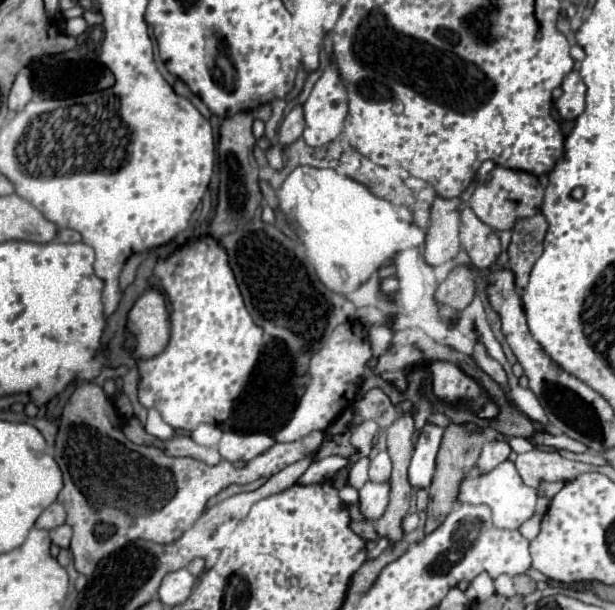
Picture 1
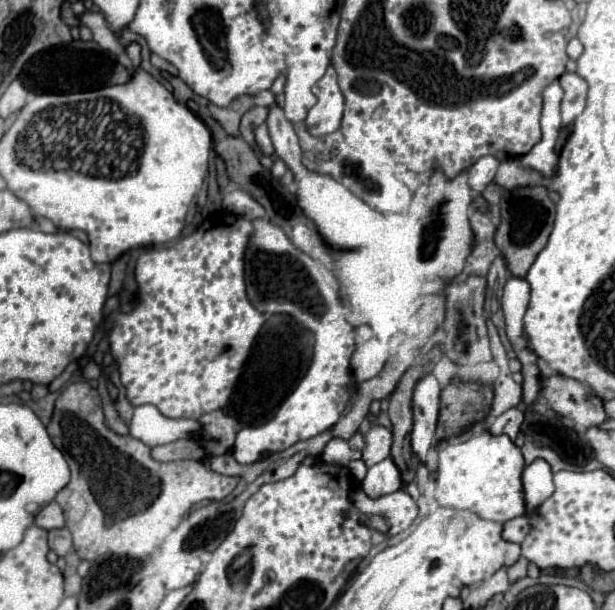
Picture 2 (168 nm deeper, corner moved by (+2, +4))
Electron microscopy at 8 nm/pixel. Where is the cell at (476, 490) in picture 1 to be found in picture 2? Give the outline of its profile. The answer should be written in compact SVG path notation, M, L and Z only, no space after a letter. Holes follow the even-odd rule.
M481 431L451 439L445 443L445 447L439 449L435 499L443 507L469 509L481 519L505 523L525 513L521 483L523 469L523 453L507 435L491 435L489 431Z

